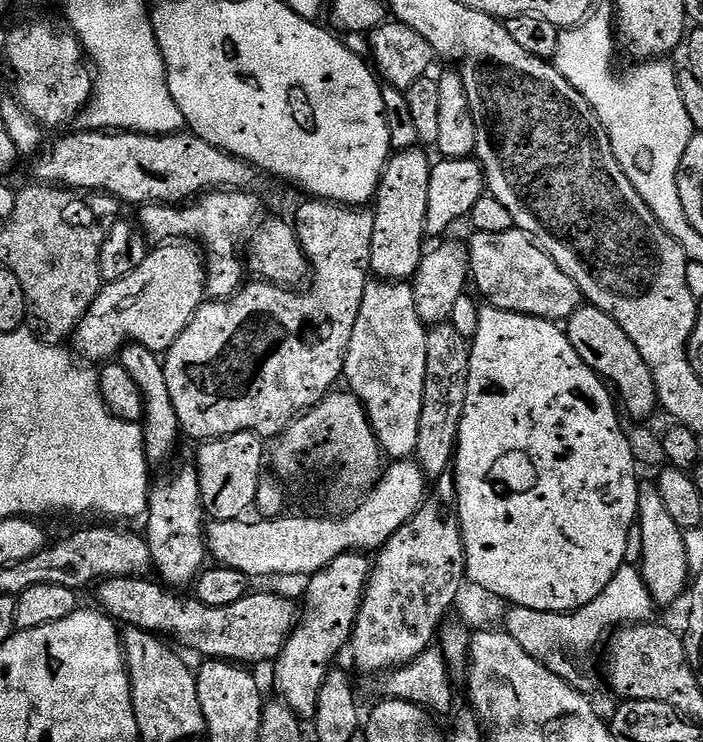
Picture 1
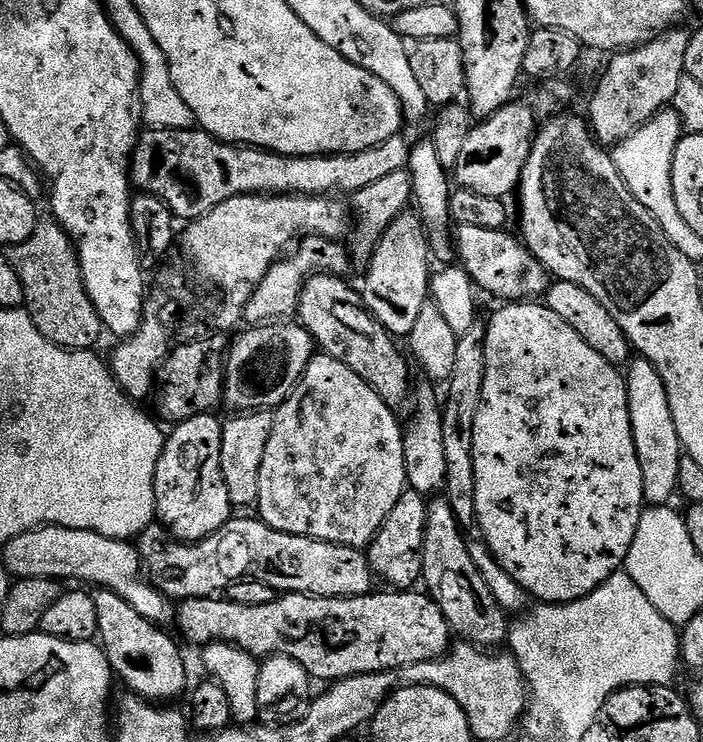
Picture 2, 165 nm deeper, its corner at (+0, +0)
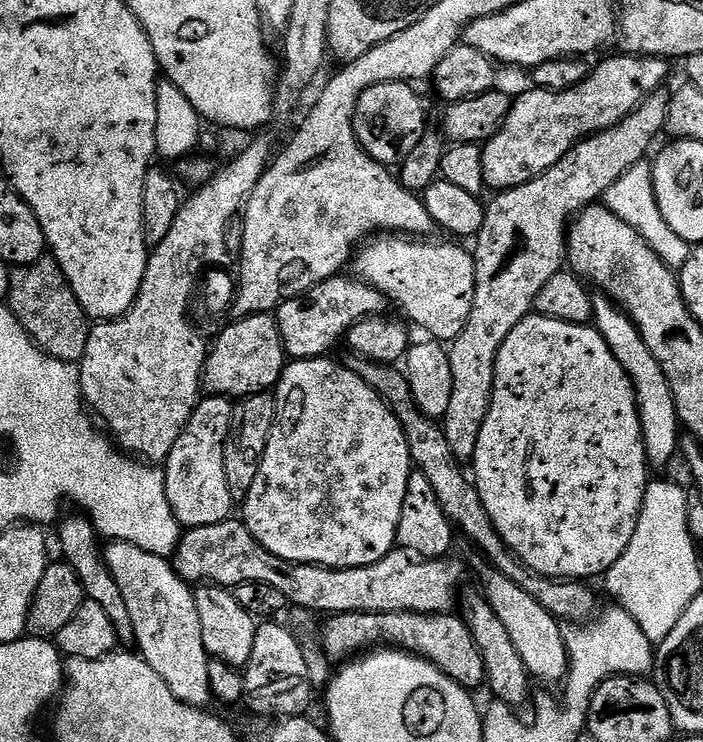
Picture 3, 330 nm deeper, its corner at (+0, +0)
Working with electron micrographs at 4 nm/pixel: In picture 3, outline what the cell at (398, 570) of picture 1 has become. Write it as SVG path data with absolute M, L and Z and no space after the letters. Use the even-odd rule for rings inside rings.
M661 90L655 92L649 100L640 108L636 108L622 122L618 122L613 128L607 128L601 132L597 132L595 136L585 136L579 144L575 144L569 152L561 158L554 166L550 166L550 170L546 170L538 178L534 178L530 182L526 182L517 188L503 189L491 201L486 204L484 214L484 225L482 230L474 238L474 259L476 261L476 289L474 290L474 306L470 310L470 318L466 322L466 326L462 330L462 334L458 334L456 340L451 341L448 348L448 357L450 358L450 374L452 375L452 393L450 394L450 410L446 410L446 414L442 418L442 427L446 434L446 442L450 442L450 450L454 450L454 458L458 458L462 462L471 461L474 450L478 446L478 434L482 434L482 422L486 422L486 414L490 410L490 398L492 397L492 387L494 386L494 366L498 358L498 350L502 346L502 342L506 342L506 338L510 338L510 330L514 330L514 326L518 326L518 322L522 322L536 307L536 299L542 291L542 286L546 286L546 282L550 282L550 278L554 278L554 274L562 271L566 264L568 254L568 233L570 231L570 221L579 216L585 208L591 208L603 197L604 191L610 186L614 186L614 182L618 182L618 178L622 178L622 174L626 174L626 170L630 170L630 166L641 163L645 159L644 156L648 151L653 151L652 143L656 140L656 135L663 133L667 126L667 110L671 104L672 97L667 91Z

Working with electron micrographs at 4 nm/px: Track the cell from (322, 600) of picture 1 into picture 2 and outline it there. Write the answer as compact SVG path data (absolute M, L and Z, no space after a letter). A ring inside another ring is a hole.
M406 490L402 498L398 498L398 506L386 514L386 522L378 530L374 539L366 545L368 565L372 567L372 575L377 581L385 580L392 590L412 590L421 583L422 562L420 551L426 534L426 510L428 500L423 495Z

